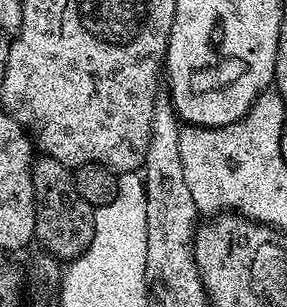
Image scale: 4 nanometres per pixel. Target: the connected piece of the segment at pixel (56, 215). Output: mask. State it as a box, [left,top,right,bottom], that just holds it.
[32,154,96,261]

